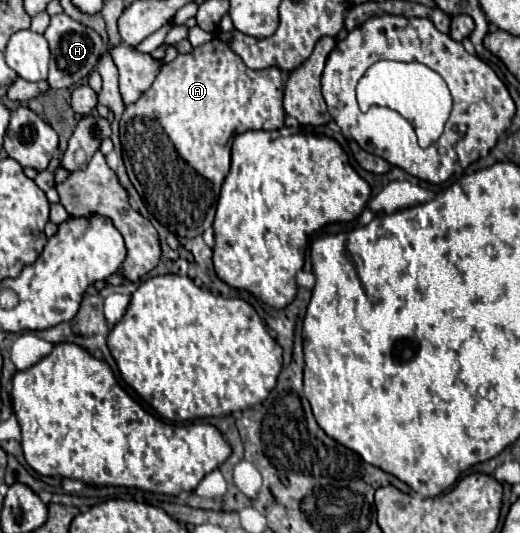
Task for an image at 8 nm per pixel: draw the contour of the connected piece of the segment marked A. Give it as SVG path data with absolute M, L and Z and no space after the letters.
M212 39L200 47L194 47L190 53L180 53L172 63L164 63L160 73L156 75L154 83L150 85L148 91L144 91L140 95L140 99L132 105L126 107L122 121L120 121L120 143L122 143L122 153L124 153L124 163L126 163L126 171L128 177L132 181L132 185L136 187L136 191L140 193L142 201L146 203L146 209L164 225L168 227L172 233L180 235L180 237L196 237L202 235L214 221L214 213L216 213L216 201L222 189L222 183L230 171L230 141L234 139L234 135L244 133L248 129L280 129L284 125L284 117L286 111L282 107L282 91L284 91L284 81L282 81L282 71L278 67L270 67L270 69L262 69L262 71L254 71L248 69L242 59L238 59L238 55L234 55L234 51L230 51L230 47L220 41L220 39Z

